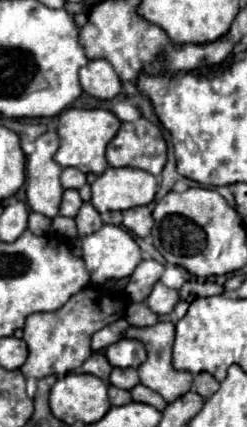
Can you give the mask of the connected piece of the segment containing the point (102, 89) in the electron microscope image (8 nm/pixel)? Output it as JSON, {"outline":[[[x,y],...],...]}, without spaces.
{"outline":[[[89,60],[79,72],[81,88],[95,98],[111,100],[121,92],[121,80],[107,60]]]}

